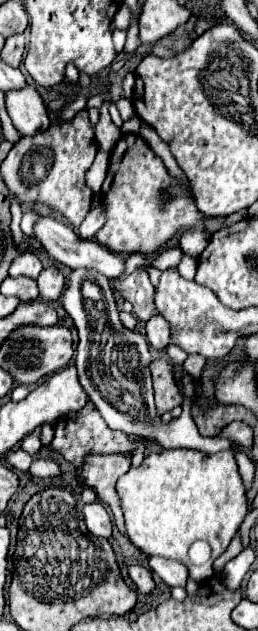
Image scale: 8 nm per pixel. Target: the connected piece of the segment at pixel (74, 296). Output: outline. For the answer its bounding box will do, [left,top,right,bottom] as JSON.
[62,268,230,454]

